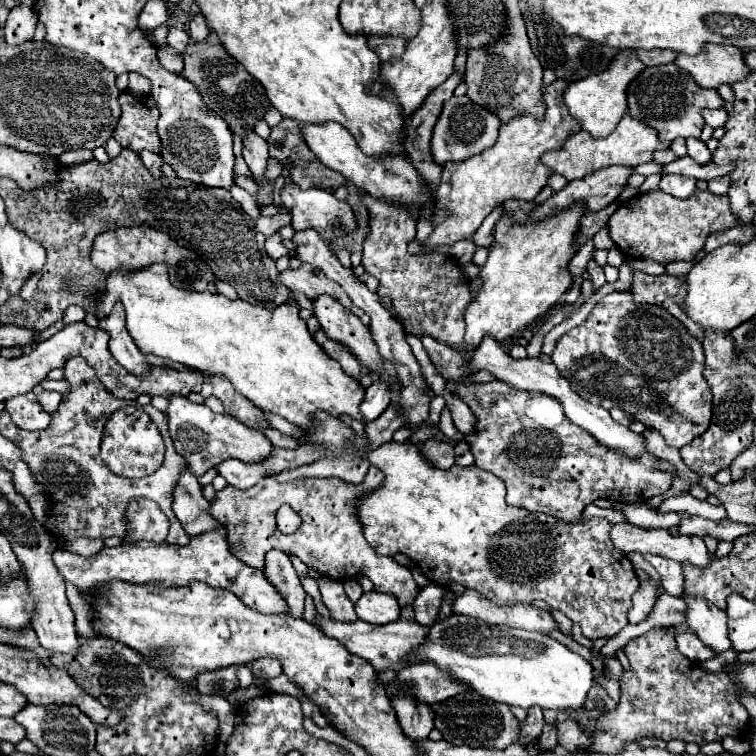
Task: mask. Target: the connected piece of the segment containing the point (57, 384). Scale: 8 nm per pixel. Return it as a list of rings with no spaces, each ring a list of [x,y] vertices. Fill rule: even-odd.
[[[47,378],[47,380],[43,380],[41,386],[43,386],[45,390],[55,390],[55,392],[59,392],[59,394],[63,394],[63,396],[65,396],[67,390],[69,390],[69,382],[67,382],[67,380],[63,382],[63,380],[49,380],[49,378]]]

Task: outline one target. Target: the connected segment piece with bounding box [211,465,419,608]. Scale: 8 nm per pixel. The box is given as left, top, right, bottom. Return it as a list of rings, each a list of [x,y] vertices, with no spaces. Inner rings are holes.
[[[372,465],[363,482],[358,485],[343,482],[339,478],[297,478],[285,484],[273,478],[265,478],[247,490],[225,486],[211,502],[211,515],[227,526],[231,552],[253,568],[263,568],[265,554],[277,548],[285,554],[299,556],[309,568],[331,580],[359,580],[367,576],[375,590],[393,594],[403,608],[415,602],[419,586],[415,584],[407,566],[397,564],[391,556],[377,554],[367,544],[357,516],[359,496],[378,488],[381,482],[383,474]],[[283,504],[289,504],[303,518],[303,524],[295,534],[281,534],[277,530],[275,514]]]

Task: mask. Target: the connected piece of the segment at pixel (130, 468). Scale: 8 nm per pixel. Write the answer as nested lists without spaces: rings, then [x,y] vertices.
[[[127,406],[117,410],[107,426],[105,426],[105,434],[103,434],[103,442],[101,442],[101,458],[105,460],[105,464],[127,478],[143,478],[151,472],[155,472],[161,462],[163,462],[163,438],[157,430],[157,426],[151,422],[151,418],[137,406]]]

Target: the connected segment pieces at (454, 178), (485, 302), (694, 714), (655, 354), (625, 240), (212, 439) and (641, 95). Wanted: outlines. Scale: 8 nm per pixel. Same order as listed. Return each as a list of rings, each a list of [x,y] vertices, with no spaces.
[[[555,80],[551,86],[543,88],[543,102],[547,108],[543,120],[535,120],[533,116],[519,116],[515,120],[509,120],[507,124],[501,124],[495,146],[467,158],[465,162],[447,162],[443,166],[441,184],[435,190],[435,210],[445,210],[447,220],[435,224],[433,234],[421,242],[421,248],[425,252],[433,254],[439,246],[453,246],[463,238],[471,238],[481,222],[503,202],[531,202],[541,192],[547,178],[551,176],[551,170],[539,160],[541,154],[561,148],[571,134],[581,130],[579,124],[571,120],[571,114],[561,100],[565,88],[567,80]]]
[[[575,204],[541,222],[513,224],[509,216],[503,216],[495,224],[489,258],[479,272],[483,284],[463,310],[467,348],[477,348],[485,336],[491,336],[497,342],[511,340],[563,296],[571,284],[567,262],[573,254],[573,240],[581,214],[583,206]]]
[[[653,628],[633,638],[623,652],[631,668],[621,678],[621,700],[613,712],[597,718],[599,728],[589,730],[593,752],[619,752],[625,742],[639,738],[661,738],[665,742],[679,738],[683,742],[707,744],[723,736],[739,736],[749,722],[747,710],[737,702],[733,684],[725,672],[705,672],[677,650],[669,628]]]
[[[611,292],[603,300],[599,300],[581,326],[565,332],[557,340],[551,360],[559,368],[559,372],[567,376],[571,388],[579,396],[607,410],[617,406],[629,412],[647,428],[661,432],[669,446],[683,448],[709,428],[713,394],[703,376],[701,342],[695,336],[691,336],[687,328],[665,308],[653,304],[635,306],[629,292]]]
[[[661,190],[639,194],[629,202],[623,202],[609,218],[609,236],[627,260],[655,260],[669,264],[675,260],[691,262],[695,254],[705,246],[705,240],[713,232],[729,230],[737,224],[735,214],[727,204],[727,196],[715,196],[709,190],[697,190],[695,196],[679,200]]]
[[[171,394],[167,398],[167,418],[169,418],[169,434],[173,438],[175,450],[187,460],[189,468],[195,476],[201,476],[209,468],[215,468],[227,458],[237,458],[243,462],[261,462],[273,450],[271,442],[255,428],[249,428],[235,420],[233,416],[215,414],[205,404],[195,404],[187,396]]]
[[[661,64],[645,68],[627,88],[627,114],[643,120],[643,124],[657,130],[659,140],[671,144],[675,138],[699,138],[703,128],[703,108],[721,108],[723,100],[713,88],[699,86],[689,72],[675,64]]]

